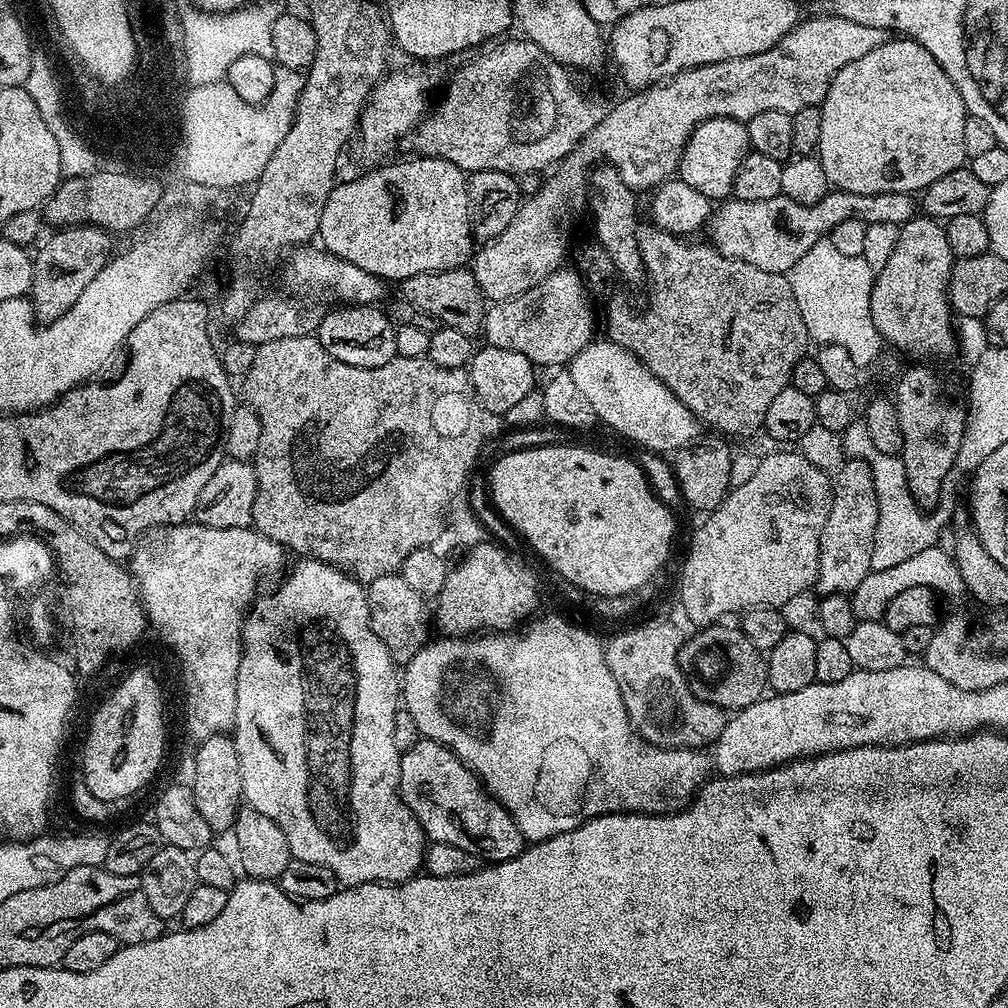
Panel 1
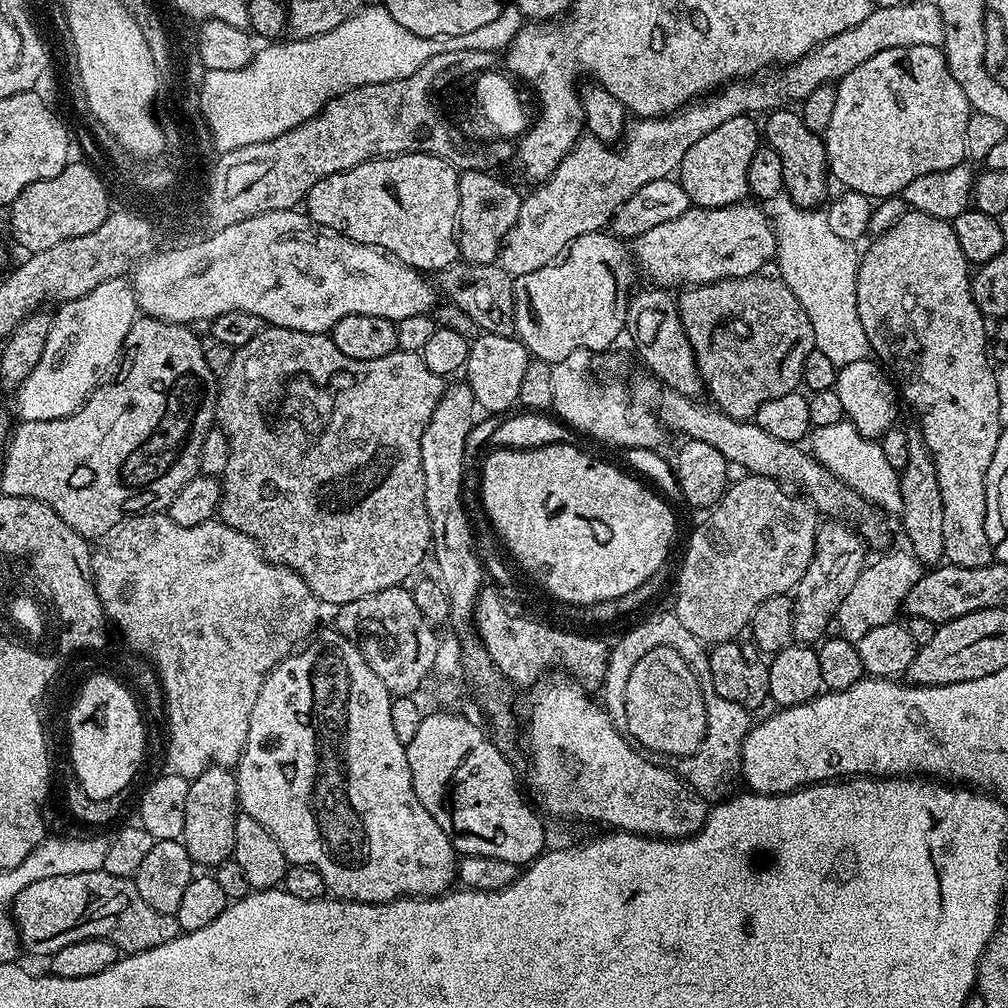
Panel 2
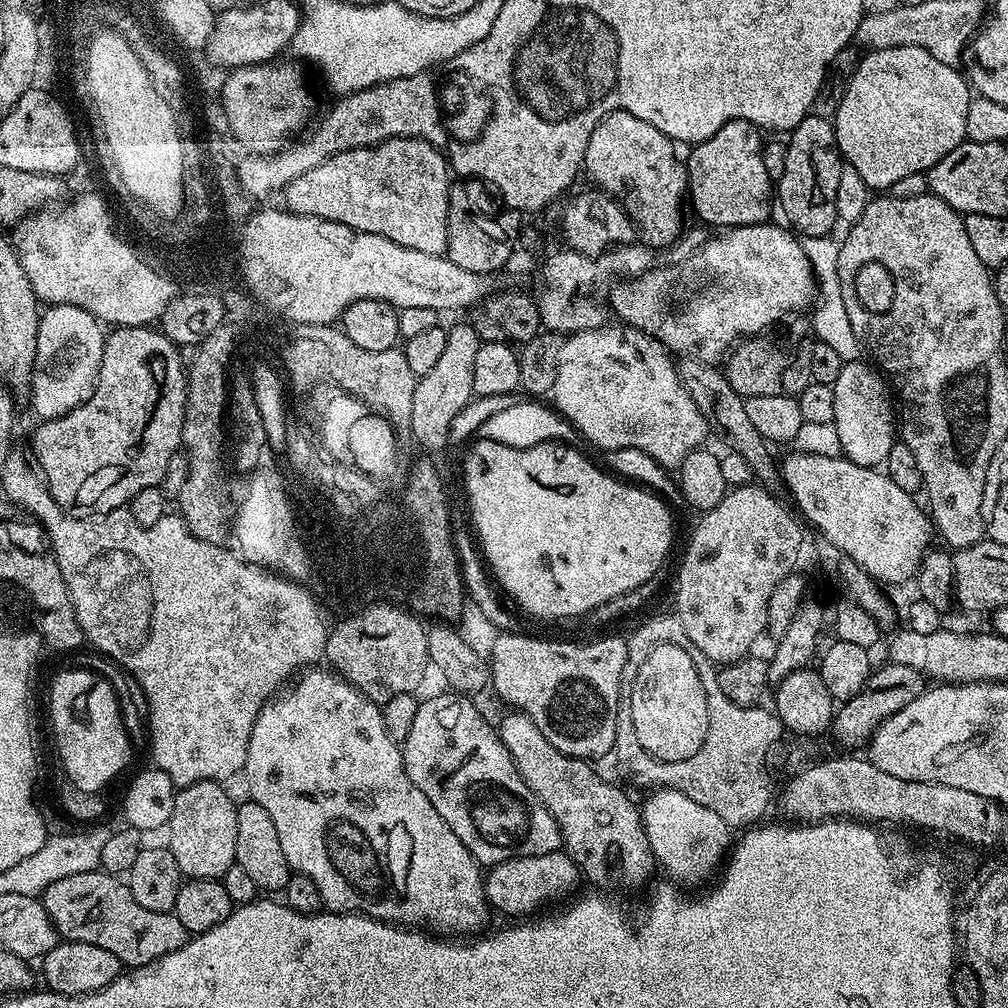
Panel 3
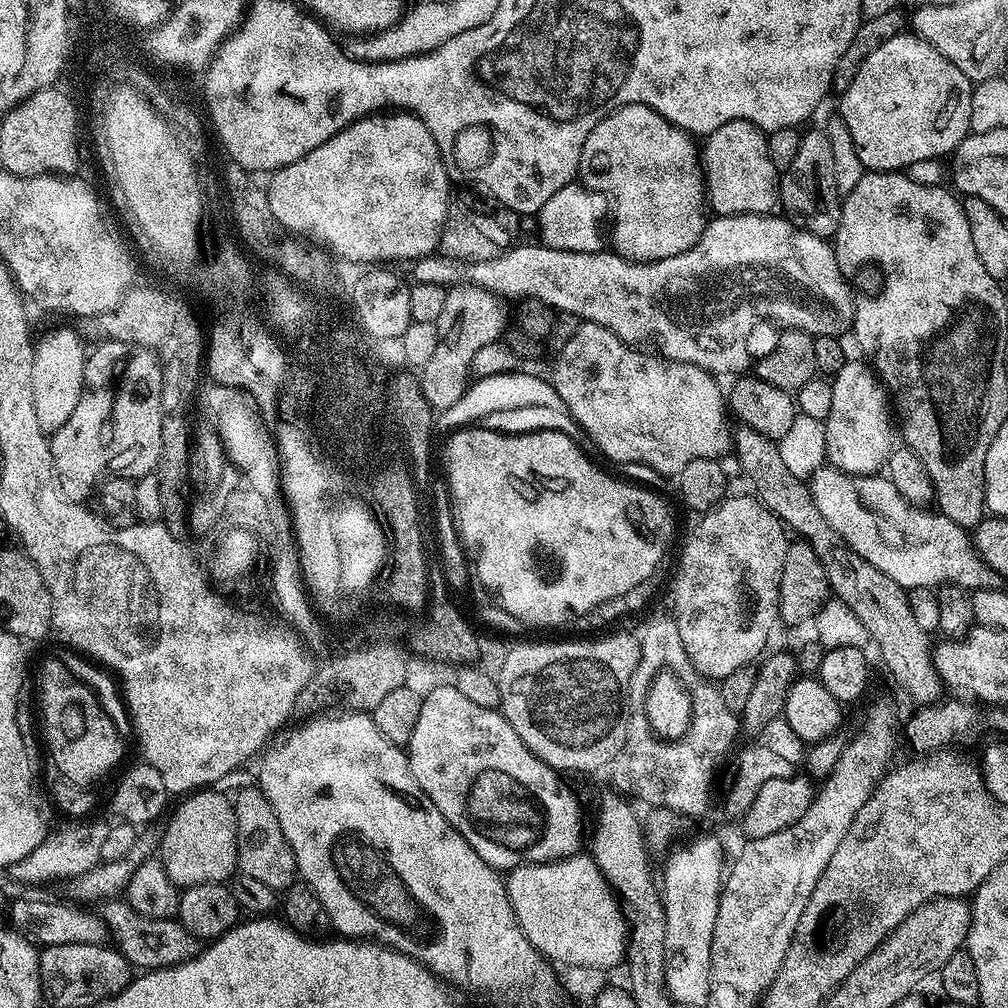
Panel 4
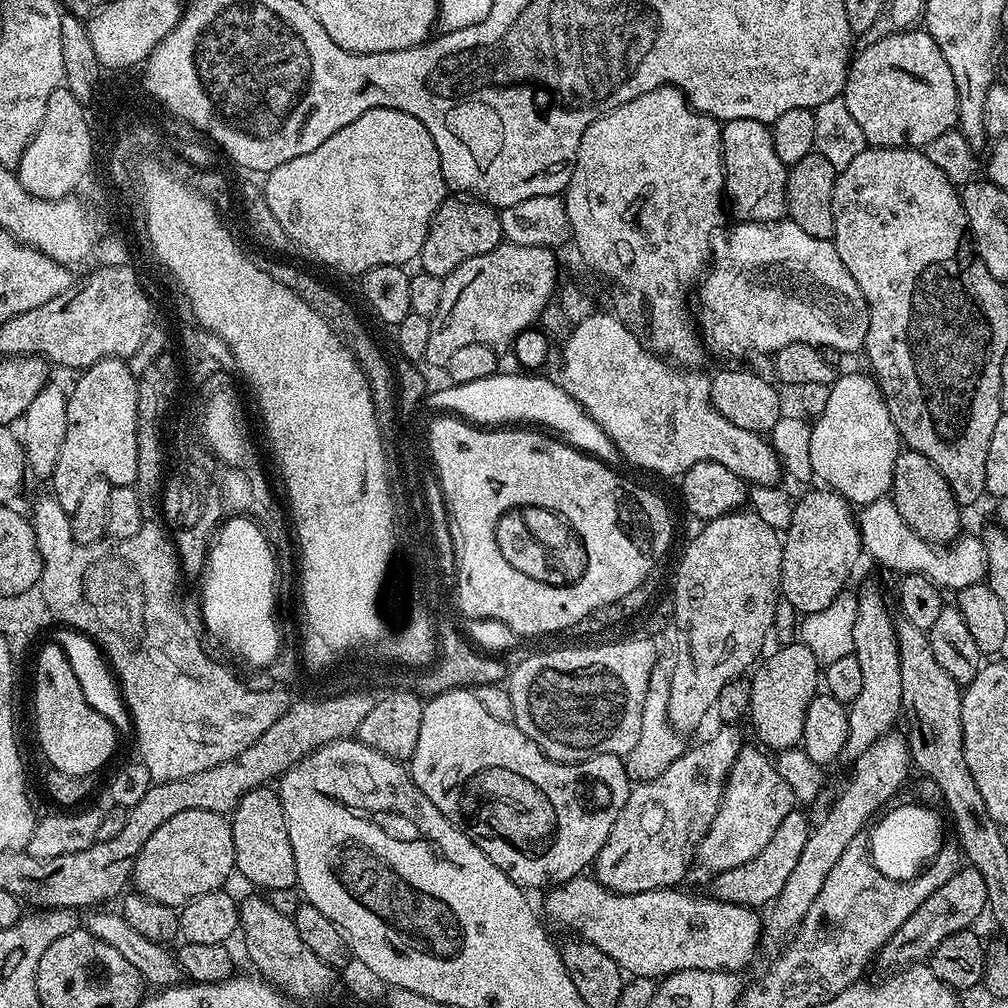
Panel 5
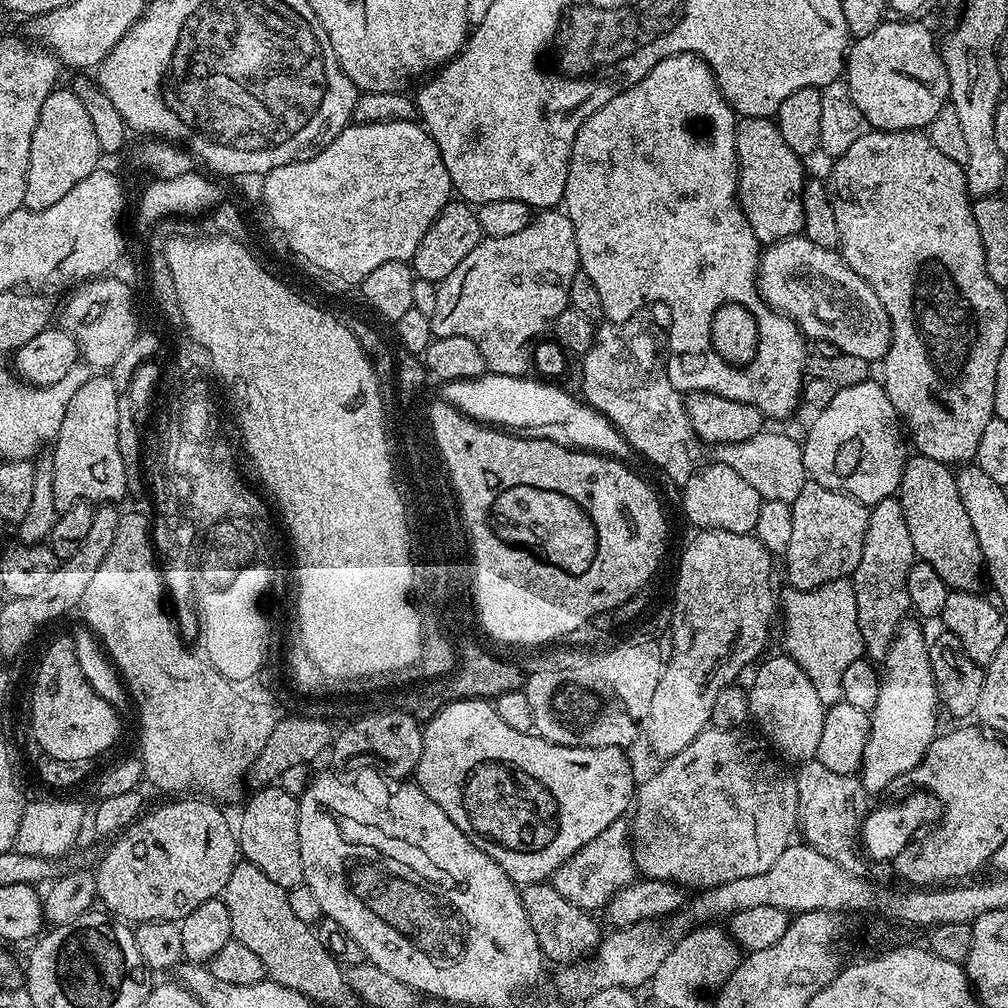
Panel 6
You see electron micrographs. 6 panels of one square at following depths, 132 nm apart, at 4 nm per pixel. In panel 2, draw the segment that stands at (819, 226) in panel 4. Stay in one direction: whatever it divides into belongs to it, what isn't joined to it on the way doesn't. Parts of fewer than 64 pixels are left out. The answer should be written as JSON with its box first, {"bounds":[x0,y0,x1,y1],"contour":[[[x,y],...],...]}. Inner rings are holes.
{"bounds":[762,106,830,209],"contour":[[[780,106],[767,113],[768,121],[762,124],[762,136],[767,147],[778,150],[778,158],[782,158],[782,178],[786,195],[799,208],[815,209],[823,205],[830,196],[830,173],[824,137],[821,133],[808,129],[806,122],[802,122],[799,111],[792,109],[791,112],[788,108],[791,107]]]}

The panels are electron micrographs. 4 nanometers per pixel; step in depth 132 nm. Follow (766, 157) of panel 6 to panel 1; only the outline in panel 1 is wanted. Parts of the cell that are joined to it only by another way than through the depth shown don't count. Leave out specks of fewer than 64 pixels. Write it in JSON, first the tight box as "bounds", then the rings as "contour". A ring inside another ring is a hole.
{"bounds":[679,118,749,202],"contour":[[[730,118],[707,120],[696,127],[694,134],[690,134],[682,150],[679,179],[710,201],[723,202],[732,196],[734,174],[738,174],[738,166],[742,166],[742,158],[749,150],[748,125],[745,121]]]}

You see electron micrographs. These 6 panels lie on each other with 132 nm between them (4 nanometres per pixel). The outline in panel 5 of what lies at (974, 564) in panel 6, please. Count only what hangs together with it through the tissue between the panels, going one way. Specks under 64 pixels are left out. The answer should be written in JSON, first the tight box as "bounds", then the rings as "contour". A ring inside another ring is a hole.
{"bounds":[890,450,962,546],"contour":[[[911,450],[901,451],[894,462],[890,499],[898,514],[902,514],[902,518],[910,526],[910,530],[918,534],[918,538],[937,546],[947,546],[961,535],[962,506],[954,498],[946,478],[942,478],[938,466],[934,466],[930,458]]]}

